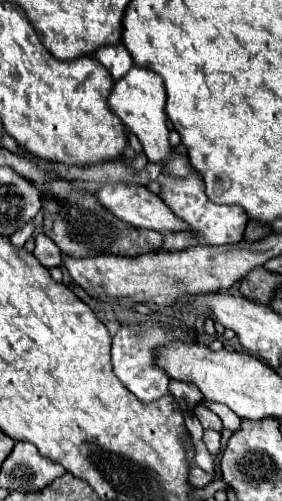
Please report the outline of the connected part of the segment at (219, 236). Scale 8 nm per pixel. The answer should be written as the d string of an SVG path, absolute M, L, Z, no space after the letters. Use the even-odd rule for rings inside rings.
M192 172L186 178L174 178L172 174L160 174L158 176L160 182L160 198L164 200L164 204L168 204L168 208L180 218L184 220L190 230L184 232L168 232L164 234L164 244L162 244L162 252L180 252L180 250L188 250L192 246L224 246L230 242L240 242L244 228L248 224L248 216L240 206L218 206L214 202L208 200L206 192L204 192L204 182L202 178Z

